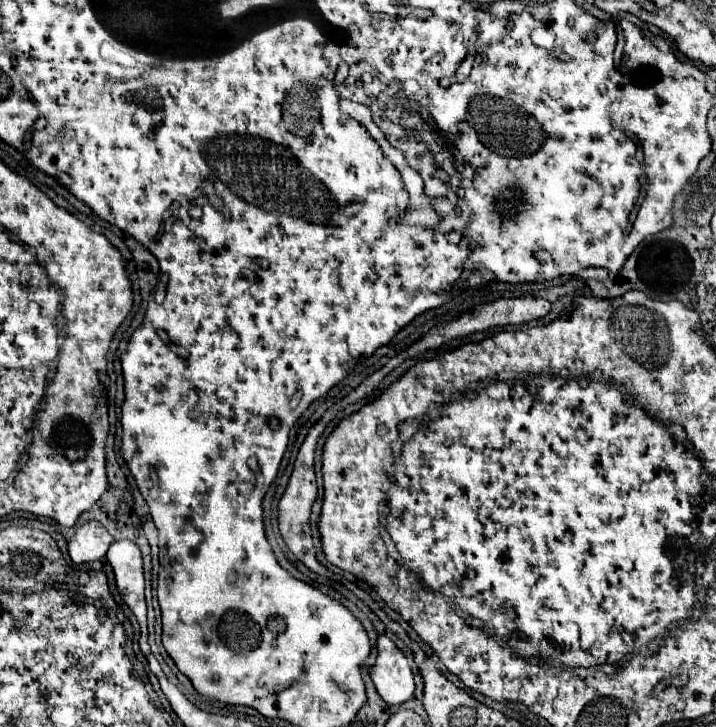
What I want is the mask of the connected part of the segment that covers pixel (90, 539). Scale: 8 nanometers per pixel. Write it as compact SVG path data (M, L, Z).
M91 520L79 526L75 536L69 540L69 556L75 564L95 562L107 554L111 544L113 536L99 522Z

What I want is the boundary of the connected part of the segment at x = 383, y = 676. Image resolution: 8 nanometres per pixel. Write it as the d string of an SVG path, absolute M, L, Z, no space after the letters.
M387 636L377 640L377 660L371 666L371 680L387 704L403 704L413 696L415 682L405 654Z

